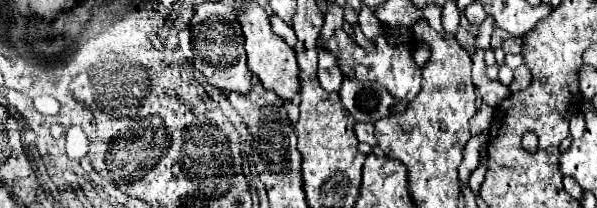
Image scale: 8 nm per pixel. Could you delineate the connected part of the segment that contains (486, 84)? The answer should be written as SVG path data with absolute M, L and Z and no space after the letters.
M477 50L473 56L473 86L477 88L479 96L483 98L485 104L489 106L499 106L501 100L505 100L511 92L503 84L491 80L485 76L485 60L483 60L483 50Z

